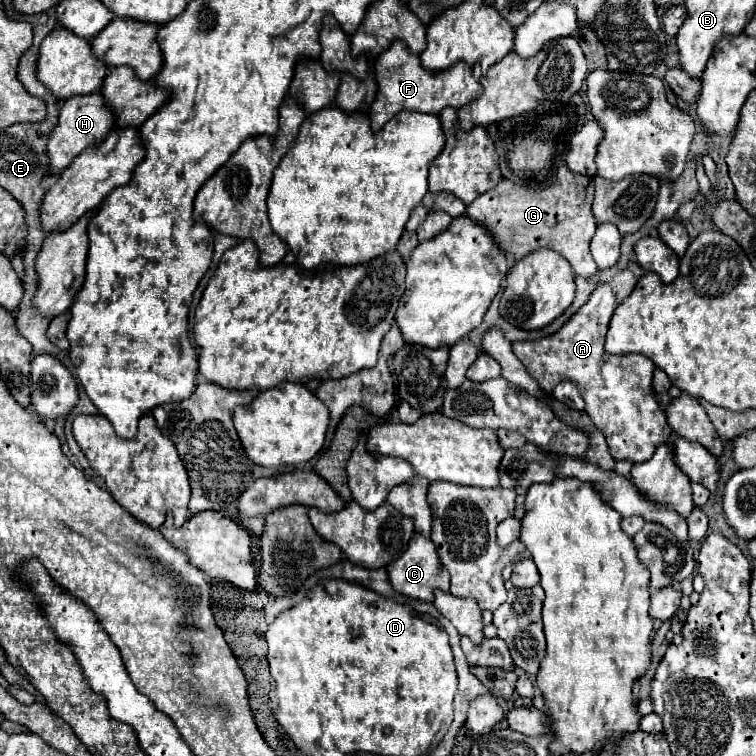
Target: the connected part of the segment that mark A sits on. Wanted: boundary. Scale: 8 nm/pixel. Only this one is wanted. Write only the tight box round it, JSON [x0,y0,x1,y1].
[513,286,671,464]

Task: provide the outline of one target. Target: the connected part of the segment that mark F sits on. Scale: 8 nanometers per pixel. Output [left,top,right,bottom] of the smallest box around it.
[369,44,483,132]

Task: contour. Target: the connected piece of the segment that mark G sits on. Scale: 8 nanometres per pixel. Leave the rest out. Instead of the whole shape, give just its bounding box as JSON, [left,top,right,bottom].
[465,166,599,278]

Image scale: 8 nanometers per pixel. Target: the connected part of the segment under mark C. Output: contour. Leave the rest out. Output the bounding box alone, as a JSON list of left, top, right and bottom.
[387,534,450,602]

